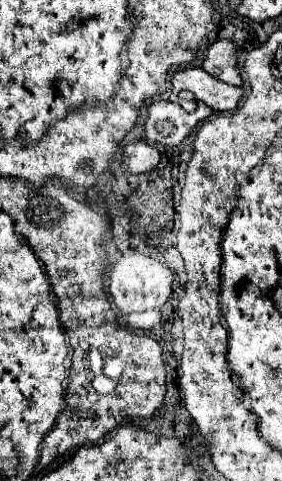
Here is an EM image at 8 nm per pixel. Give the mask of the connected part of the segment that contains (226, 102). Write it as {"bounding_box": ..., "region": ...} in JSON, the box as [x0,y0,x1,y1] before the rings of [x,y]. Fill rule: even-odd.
{"bounding_box":[171,67,243,113],"region":[[[201,67],[177,71],[171,85],[173,85],[173,89],[171,89],[173,101],[177,99],[177,95],[181,91],[191,91],[197,101],[205,103],[207,107],[211,107],[213,111],[219,111],[219,113],[233,111],[243,95],[241,87],[227,85],[227,83],[211,77]]]}

